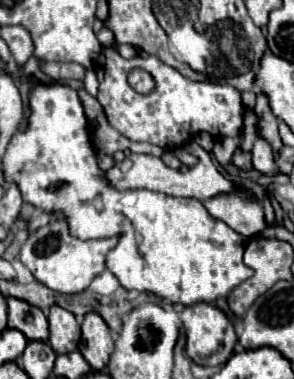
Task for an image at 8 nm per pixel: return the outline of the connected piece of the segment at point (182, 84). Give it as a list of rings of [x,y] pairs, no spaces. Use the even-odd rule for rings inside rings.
[[[113,49],[101,51],[95,73],[99,79],[97,101],[101,103],[107,115],[107,121],[131,141],[153,143],[165,151],[173,151],[173,149],[179,149],[183,143],[187,143],[191,135],[197,135],[201,131],[207,131],[213,137],[241,135],[243,103],[241,103],[241,93],[231,85],[195,83],[185,79],[177,69],[165,65],[157,57],[123,59]],[[135,67],[147,71],[153,77],[155,89],[151,93],[147,95],[137,93],[127,83],[129,71]]]

